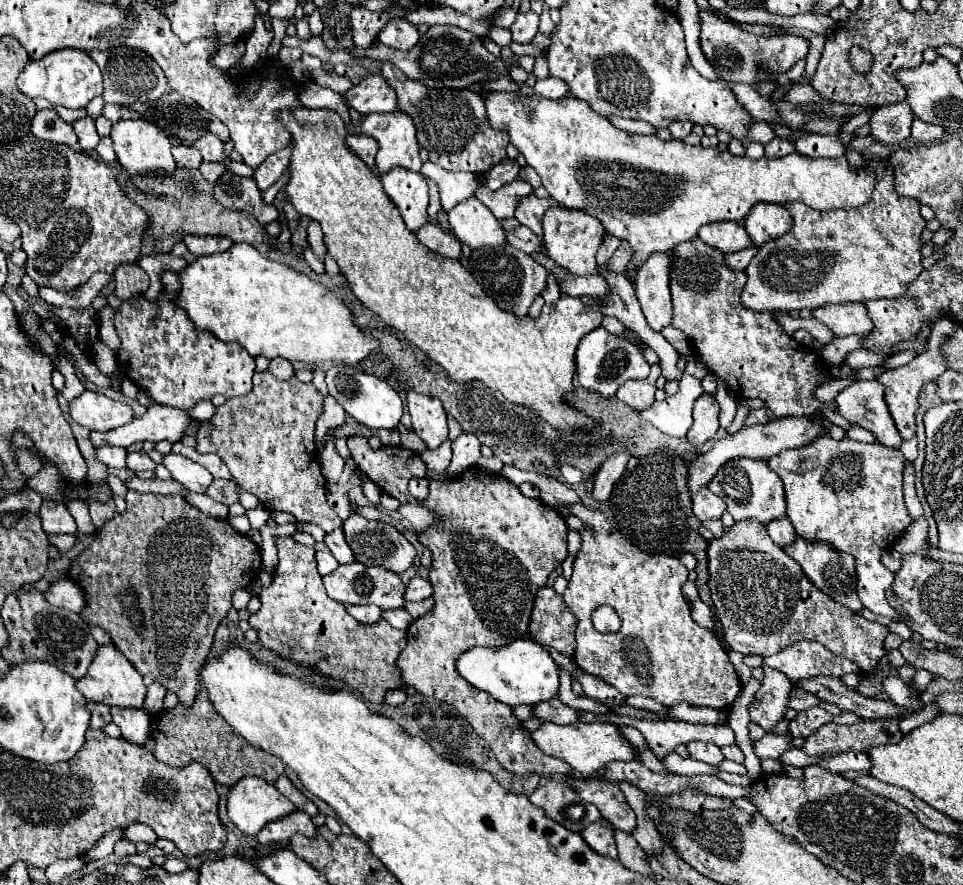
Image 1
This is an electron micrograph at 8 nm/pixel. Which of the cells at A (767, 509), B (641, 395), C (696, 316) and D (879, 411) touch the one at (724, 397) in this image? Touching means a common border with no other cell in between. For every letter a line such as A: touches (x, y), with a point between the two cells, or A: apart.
A: apart
B: apart
C: touches (726, 384)
D: apart

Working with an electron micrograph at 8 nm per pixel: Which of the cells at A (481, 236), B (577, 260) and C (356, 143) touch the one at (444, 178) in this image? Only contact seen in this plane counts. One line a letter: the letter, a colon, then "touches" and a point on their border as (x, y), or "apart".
A: touches (460, 202)
B: apart
C: apart

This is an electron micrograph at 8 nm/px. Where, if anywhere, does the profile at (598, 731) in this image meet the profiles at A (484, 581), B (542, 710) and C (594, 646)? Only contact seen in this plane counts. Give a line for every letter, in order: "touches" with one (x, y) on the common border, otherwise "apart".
A: touches (551, 755)
B: touches (561, 724)
C: apart

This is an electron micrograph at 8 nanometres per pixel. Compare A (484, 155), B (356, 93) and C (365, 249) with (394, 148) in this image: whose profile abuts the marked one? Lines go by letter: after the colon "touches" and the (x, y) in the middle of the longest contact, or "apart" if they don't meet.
A: touches (412, 125)
B: touches (380, 113)
C: touches (376, 172)

